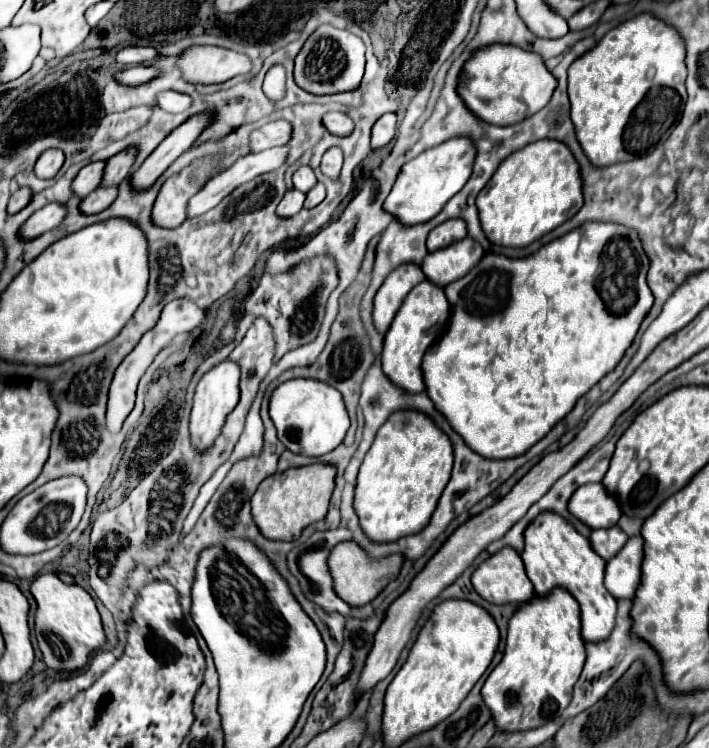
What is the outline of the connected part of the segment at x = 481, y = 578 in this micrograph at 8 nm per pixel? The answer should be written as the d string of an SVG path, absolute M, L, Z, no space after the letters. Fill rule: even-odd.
M502 549L486 559L472 573L472 585L492 605L526 603L534 597L534 585L526 577L524 563L512 549Z

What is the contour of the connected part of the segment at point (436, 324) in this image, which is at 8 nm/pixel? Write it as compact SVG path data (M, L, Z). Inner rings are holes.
M430 281L418 283L402 301L402 305L384 337L382 371L404 393L416 395L416 393L424 391L420 361L422 361L424 351L442 335L442 329L446 329L448 315L450 315L450 305L446 301L444 289Z

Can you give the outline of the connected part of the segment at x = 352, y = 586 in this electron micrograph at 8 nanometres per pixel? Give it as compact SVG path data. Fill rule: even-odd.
M352 541L338 543L328 557L328 569L334 583L334 593L352 607L364 607L366 603L370 603L390 581L398 577L400 567L402 567L402 557L390 555L384 557L382 561L370 561L366 553L358 549L358 545L352 545Z

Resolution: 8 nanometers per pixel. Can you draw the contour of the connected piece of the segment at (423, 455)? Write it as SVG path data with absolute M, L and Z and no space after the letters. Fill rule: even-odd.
M398 413L386 421L366 453L354 489L354 511L362 531L376 543L392 543L420 533L438 505L450 479L452 445L448 437L422 413Z

